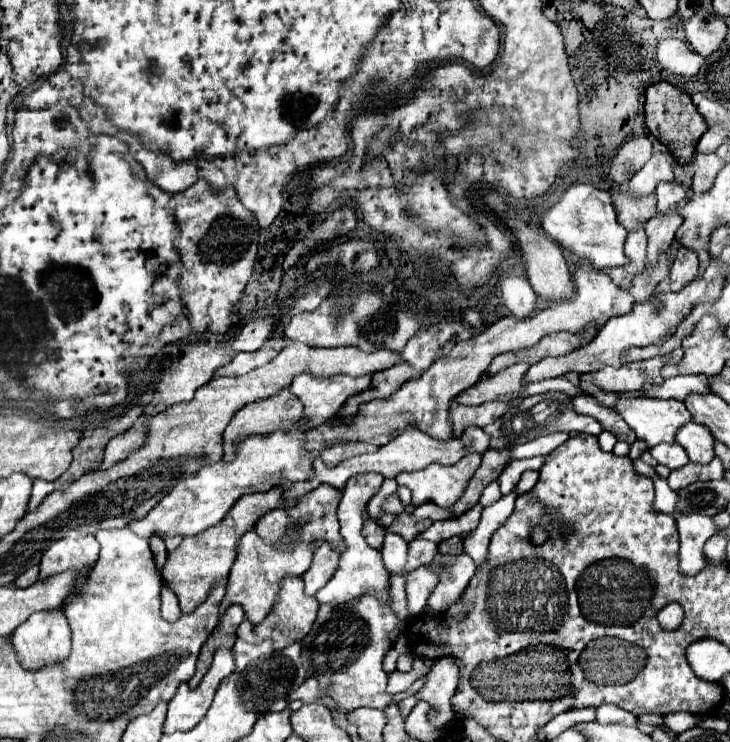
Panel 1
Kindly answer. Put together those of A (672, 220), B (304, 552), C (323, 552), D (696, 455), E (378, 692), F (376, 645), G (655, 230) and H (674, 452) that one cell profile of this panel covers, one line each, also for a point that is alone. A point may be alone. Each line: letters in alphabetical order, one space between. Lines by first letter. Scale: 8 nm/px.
A G
B
C
D
E F
H

